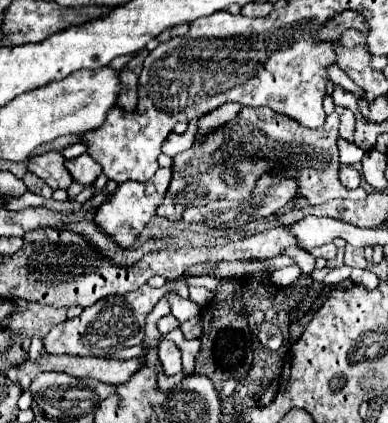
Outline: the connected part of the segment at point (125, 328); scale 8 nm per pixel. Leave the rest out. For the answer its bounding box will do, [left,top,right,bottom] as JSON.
[43,283,189,357]

